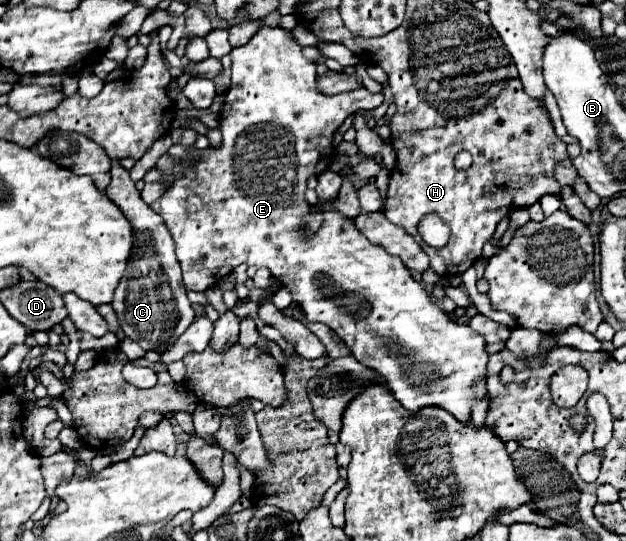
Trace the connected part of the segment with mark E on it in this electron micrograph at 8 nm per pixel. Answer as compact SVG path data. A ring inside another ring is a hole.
M262 26L248 44L232 48L230 58L232 86L226 90L226 100L220 112L222 144L206 150L190 146L188 158L174 158L174 180L150 206L164 218L164 224L174 238L184 286L202 292L208 286L214 286L212 278L230 274L242 262L256 268L264 266L292 294L294 304L304 310L310 322L328 324L344 340L356 360L374 368L388 382L388 388L406 410L416 412L434 404L462 422L470 420L472 402L486 398L484 378L488 354L484 338L472 332L466 324L456 324L446 312L434 306L422 284L410 276L410 270L402 260L364 238L350 218L340 212L324 212L324 222L316 232L310 232L304 224L304 220L314 214L304 198L306 180L328 168L328 158L332 158L334 152L334 132L356 110L372 110L380 106L382 94L372 94L366 88L336 96L322 94L316 82L316 64L302 56L302 46L292 38L292 32L280 26ZM420 366L424 366L424 380L410 380L412 370ZM426 372L444 378L442 384L448 382L450 386L430 386L432 380ZM476 380L478 386L472 390Z

